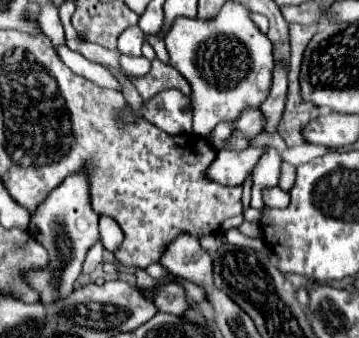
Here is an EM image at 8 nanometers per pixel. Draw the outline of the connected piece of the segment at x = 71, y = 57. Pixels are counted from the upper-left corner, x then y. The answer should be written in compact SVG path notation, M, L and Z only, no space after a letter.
M60 46L60 48L57 48L57 53L58 56L60 56L60 60L62 60L74 74L78 74L78 76L82 76L82 78L94 82L94 84L100 86L100 88L114 88L114 90L120 88L118 80L116 80L104 66L86 60L80 52L72 52L68 46Z

